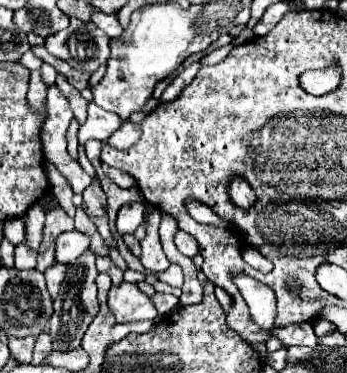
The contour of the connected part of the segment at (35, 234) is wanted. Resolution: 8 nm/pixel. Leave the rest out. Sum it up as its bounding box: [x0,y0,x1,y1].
[26,204,44,250]

